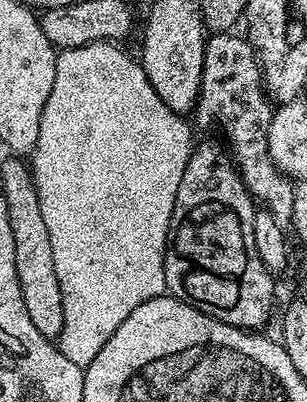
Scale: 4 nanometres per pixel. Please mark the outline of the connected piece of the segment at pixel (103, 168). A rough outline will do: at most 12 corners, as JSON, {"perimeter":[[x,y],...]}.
{"perimeter":[[112,42],[58,54],[28,162],[92,364],[167,293],[191,123]]}

